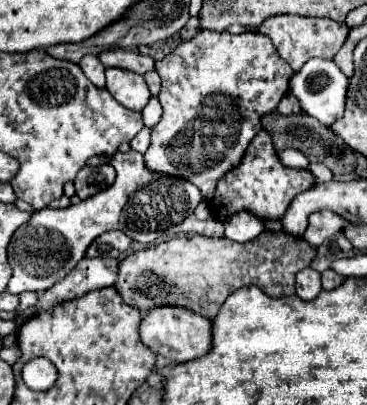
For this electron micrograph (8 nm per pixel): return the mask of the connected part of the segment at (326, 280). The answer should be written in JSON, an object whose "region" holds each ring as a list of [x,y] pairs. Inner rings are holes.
{"region":[[[327,269],[327,271],[323,271],[321,275],[323,275],[323,289],[325,289],[325,291],[335,289],[335,287],[339,287],[339,285],[343,283],[343,277],[341,277],[339,273],[335,273],[333,269]]]}

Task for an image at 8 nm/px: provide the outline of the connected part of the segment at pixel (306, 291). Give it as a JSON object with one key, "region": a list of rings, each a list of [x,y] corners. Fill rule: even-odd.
{"region":[[[307,267],[301,273],[297,273],[297,295],[305,301],[315,299],[321,293],[321,275]]]}

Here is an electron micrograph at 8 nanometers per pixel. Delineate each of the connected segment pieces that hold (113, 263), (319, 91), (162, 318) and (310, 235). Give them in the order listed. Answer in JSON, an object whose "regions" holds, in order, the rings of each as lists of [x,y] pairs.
{"regions":[[[[111,257],[81,259],[77,269],[73,269],[73,273],[69,273],[59,283],[55,283],[45,293],[41,293],[37,299],[37,305],[33,309],[27,309],[23,315],[15,319],[17,327],[21,327],[25,321],[35,317],[43,309],[51,309],[63,301],[73,301],[95,289],[111,287],[117,279],[117,267],[119,267],[119,261]]],[[[309,59],[297,73],[293,73],[293,79],[291,79],[291,85],[289,85],[289,93],[293,93],[299,99],[301,109],[305,113],[315,117],[323,125],[331,127],[333,121],[341,119],[341,113],[345,109],[347,77],[329,59]]],[[[161,305],[149,309],[139,325],[141,341],[153,351],[167,357],[171,363],[183,363],[205,355],[211,349],[211,321],[185,307]]],[[[319,211],[309,217],[309,227],[303,237],[311,247],[319,247],[327,237],[343,231],[345,223],[347,221],[333,211]]]]}

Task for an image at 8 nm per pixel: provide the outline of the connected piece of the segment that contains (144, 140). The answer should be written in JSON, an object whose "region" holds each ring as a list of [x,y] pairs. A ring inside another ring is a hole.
{"region":[[[141,129],[141,133],[137,133],[135,137],[133,137],[133,141],[131,141],[131,149],[135,149],[135,151],[139,151],[139,153],[145,153],[147,151],[147,147],[149,147],[149,143],[151,143],[151,129]]]}

